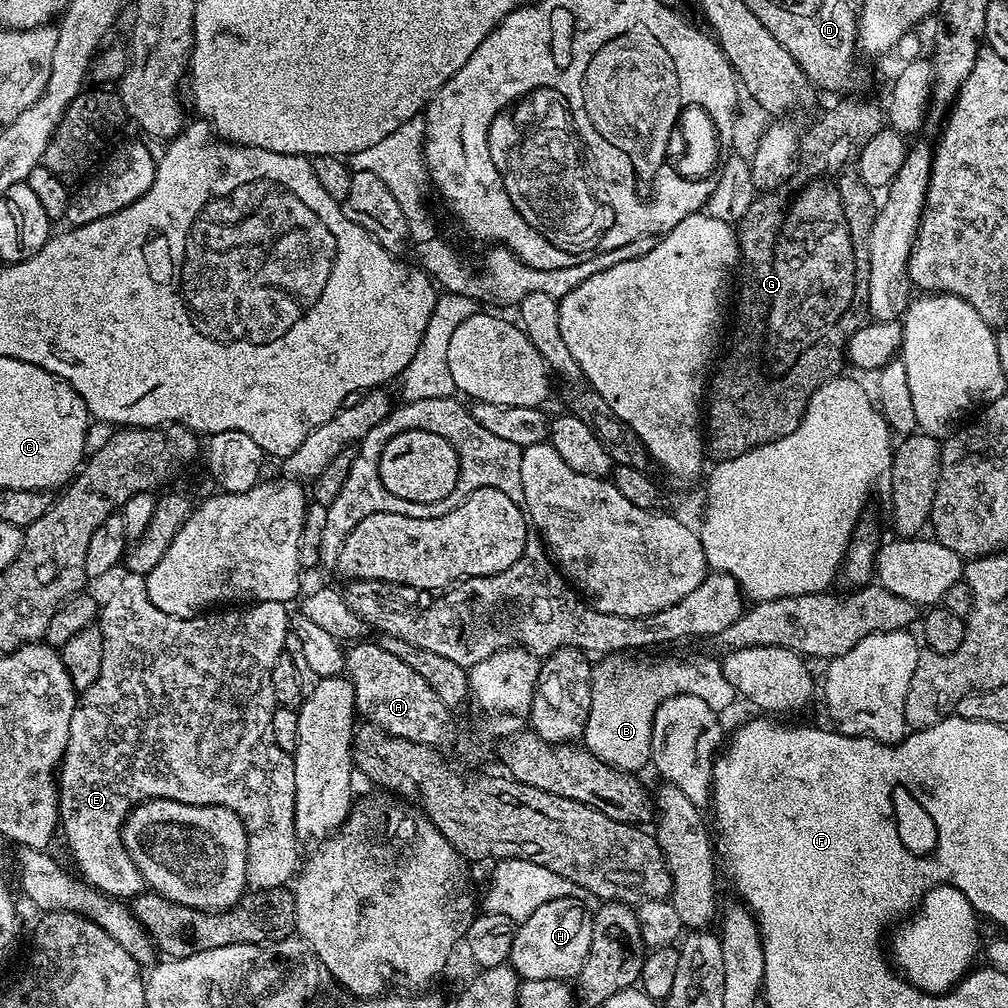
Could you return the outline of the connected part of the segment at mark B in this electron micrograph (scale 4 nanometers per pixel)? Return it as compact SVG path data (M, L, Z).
M604 654L600 661L592 664L592 693L590 694L590 714L586 718L583 747L593 752L602 762L606 762L619 772L639 773L639 768L648 768L652 759L652 723L654 714L666 698L674 698L678 694L694 694L694 698L702 698L706 706L717 710L728 708L737 703L738 697L734 686L730 684L724 673L723 663L719 659L706 660L639 660L636 654Z

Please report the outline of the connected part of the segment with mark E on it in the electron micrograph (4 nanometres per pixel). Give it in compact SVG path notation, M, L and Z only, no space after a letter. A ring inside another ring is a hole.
M132 572L132 584L121 584L117 579L115 585L120 588L120 592L112 588L116 596L110 592L107 593L107 597L112 599L112 604L104 600L98 612L98 627L102 634L102 670L98 670L98 678L94 686L90 686L79 697L74 718L70 718L70 738L64 751L64 759L60 761L58 769L60 806L58 826L62 836L64 832L64 838L72 850L72 856L80 867L79 875L99 892L104 892L113 898L131 898L145 891L146 885L142 874L138 866L134 866L134 862L129 860L128 851L124 849L122 839L124 819L132 813L132 809L137 804L143 804L146 800L173 800L194 806L211 806L211 808L222 806L234 810L234 814L238 814L238 818L248 832L249 885L256 890L285 887L297 875L298 865L302 860L301 845L297 841L294 830L294 762L291 755L283 752L269 736L272 713L278 707L274 698L274 686L270 682L270 674L274 662L278 662L278 658L284 652L284 643L290 631L290 612L287 612L289 609L278 602L261 600L251 606L232 606L227 610L212 610L207 614L197 614L190 618L176 617L172 620L172 652L148 652L148 640L152 640L152 628L156 628L156 620L148 620L148 616L156 616L158 606L154 606L154 602L150 602L146 594L144 577ZM128 616L136 616L136 620L128 624ZM108 648L140 648L140 652L108 652Z

